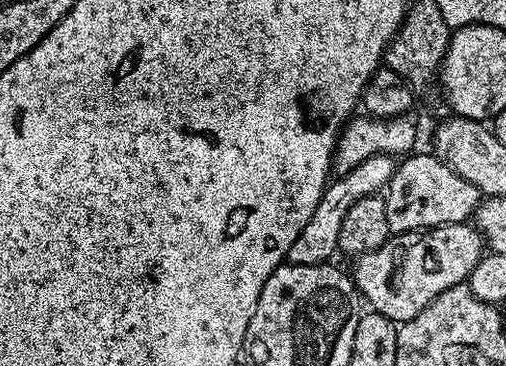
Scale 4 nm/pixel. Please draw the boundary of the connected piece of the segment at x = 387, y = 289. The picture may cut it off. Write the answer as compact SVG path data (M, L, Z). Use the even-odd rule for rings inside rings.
M456 222L411 234L393 234L379 248L356 255L351 277L357 293L376 313L400 324L419 316L447 288L462 285L482 256L481 231L469 222Z

